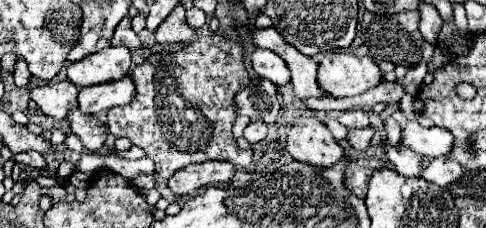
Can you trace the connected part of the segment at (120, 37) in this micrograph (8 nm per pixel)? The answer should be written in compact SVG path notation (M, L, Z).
M128 16L116 26L116 32L114 32L114 36L112 36L112 44L114 44L114 46L126 46L126 48L130 48L130 50L140 48L140 40L138 40L136 32L132 30Z

